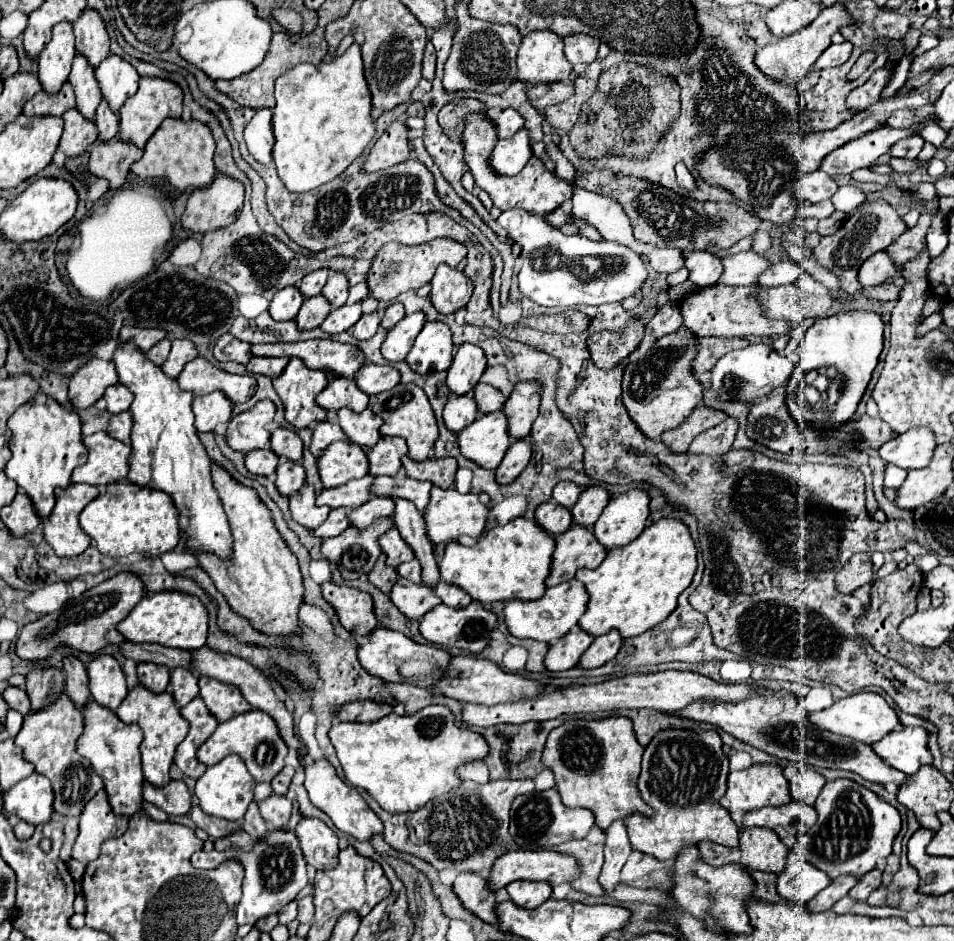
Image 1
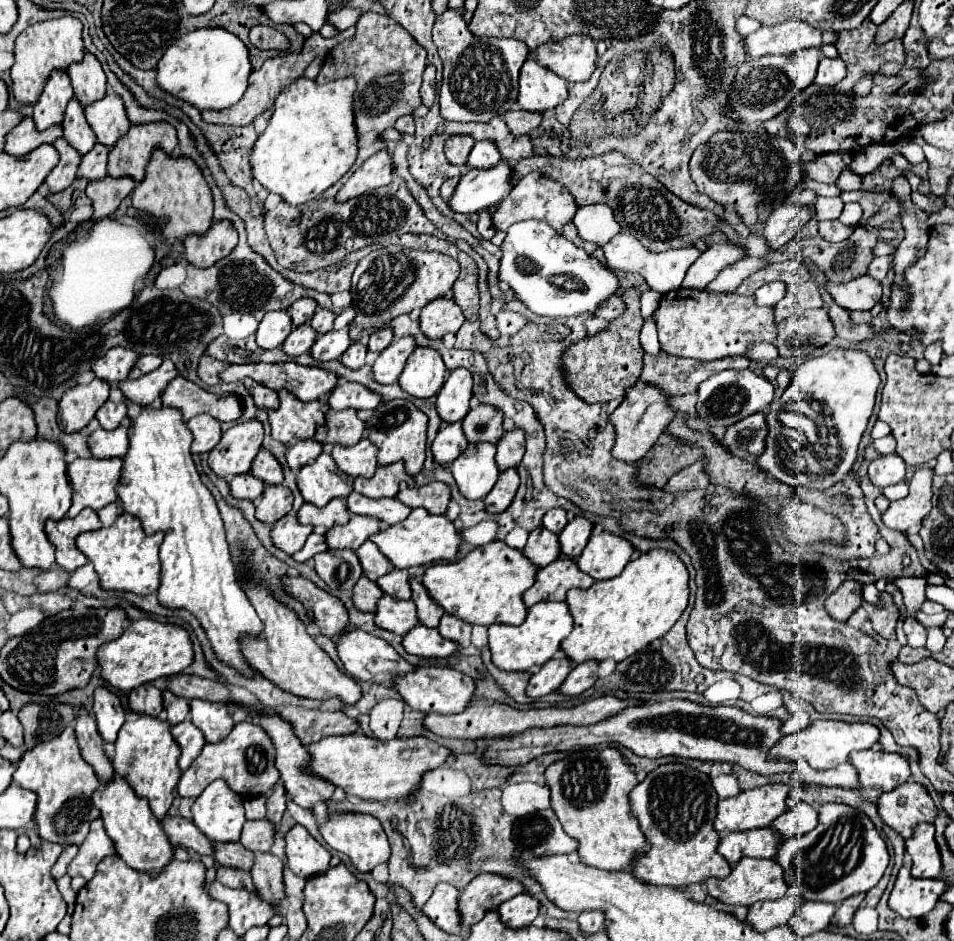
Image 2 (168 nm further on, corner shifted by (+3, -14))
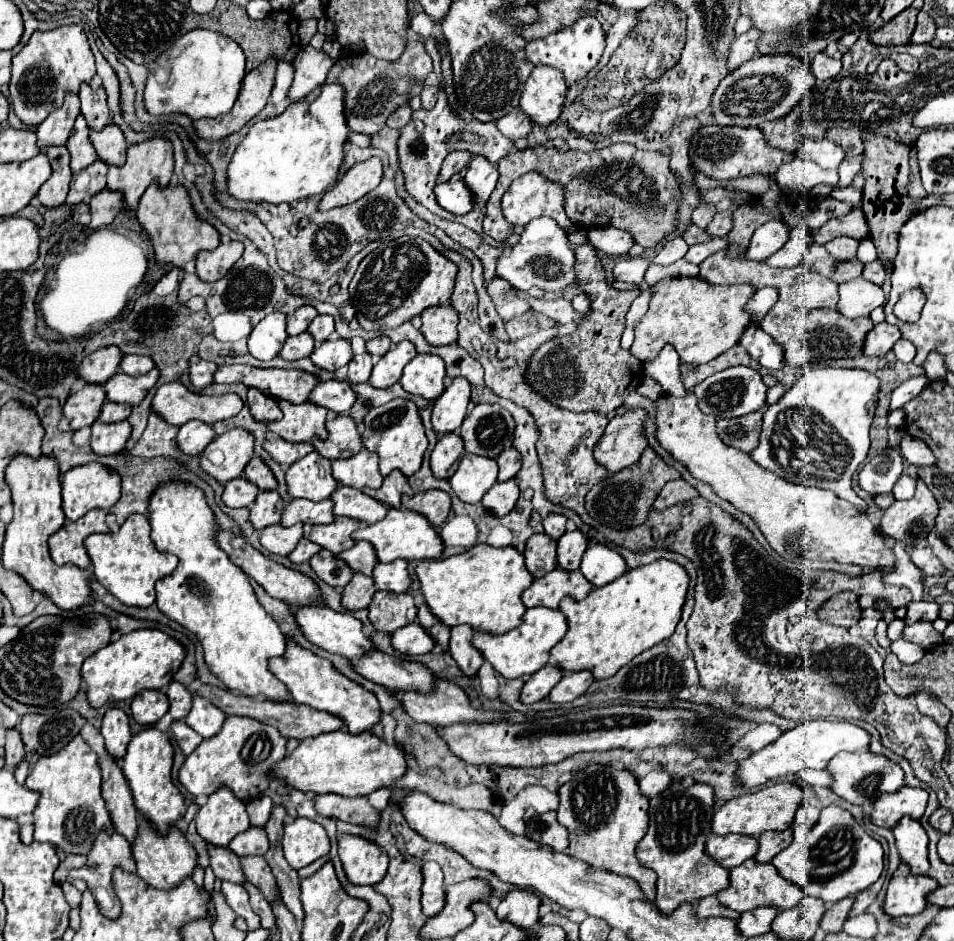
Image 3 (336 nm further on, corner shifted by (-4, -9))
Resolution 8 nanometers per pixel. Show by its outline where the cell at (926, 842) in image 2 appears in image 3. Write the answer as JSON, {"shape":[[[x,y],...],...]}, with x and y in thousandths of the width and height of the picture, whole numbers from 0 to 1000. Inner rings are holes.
{"shape":[[[944,868],[934,883],[944,915],[953,919],[957,930],[970,930],[972,928],[972,885],[965,879],[965,875],[955,868]]]}

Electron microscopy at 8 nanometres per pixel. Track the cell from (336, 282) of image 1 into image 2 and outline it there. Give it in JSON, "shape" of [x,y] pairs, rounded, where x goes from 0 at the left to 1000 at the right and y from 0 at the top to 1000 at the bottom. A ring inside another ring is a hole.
{"shape":[[[333,327],[331,334],[329,334],[329,338],[325,340],[325,346],[331,349],[333,355],[342,355],[342,353],[348,351],[350,338],[352,338],[352,334],[350,334],[348,329],[344,329],[344,327]]]}

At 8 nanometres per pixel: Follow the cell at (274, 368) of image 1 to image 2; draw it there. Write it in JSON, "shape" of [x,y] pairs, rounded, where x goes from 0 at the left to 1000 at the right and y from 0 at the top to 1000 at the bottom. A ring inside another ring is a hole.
{"shape":[[[256,402],[254,406],[260,412],[260,417],[264,419],[268,431],[273,431],[273,434],[289,434],[291,431],[294,425],[291,425],[291,417],[289,414],[279,412],[277,408],[273,408],[273,406],[264,404],[264,402]]]}

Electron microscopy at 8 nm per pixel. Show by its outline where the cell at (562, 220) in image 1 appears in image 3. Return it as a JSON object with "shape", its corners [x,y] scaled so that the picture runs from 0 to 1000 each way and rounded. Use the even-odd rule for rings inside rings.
{"shape":[[[622,260],[603,262],[603,273],[603,301],[617,316],[619,328],[611,335],[609,343],[599,356],[569,365],[555,379],[548,401],[561,418],[588,435],[601,439],[624,437],[630,441],[640,441],[674,405],[674,386],[649,369],[651,354],[655,352],[655,335],[664,318],[670,313],[670,307],[645,309],[638,305]]]}

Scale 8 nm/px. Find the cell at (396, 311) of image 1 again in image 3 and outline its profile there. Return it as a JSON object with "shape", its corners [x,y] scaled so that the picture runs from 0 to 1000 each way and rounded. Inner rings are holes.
{"shape":[[[404,356],[393,358],[393,360],[385,362],[385,367],[383,367],[383,371],[385,371],[387,377],[397,377],[397,379],[404,377],[404,375],[408,373],[408,369],[410,369],[410,362],[408,362]]]}

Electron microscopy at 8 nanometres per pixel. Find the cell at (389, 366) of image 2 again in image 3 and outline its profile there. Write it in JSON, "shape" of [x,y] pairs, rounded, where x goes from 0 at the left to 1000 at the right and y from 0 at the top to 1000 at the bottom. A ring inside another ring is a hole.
{"shape":[[[422,362],[418,367],[412,367],[391,390],[387,407],[395,413],[406,413],[414,409],[420,403],[422,390],[437,377],[433,365]]]}

